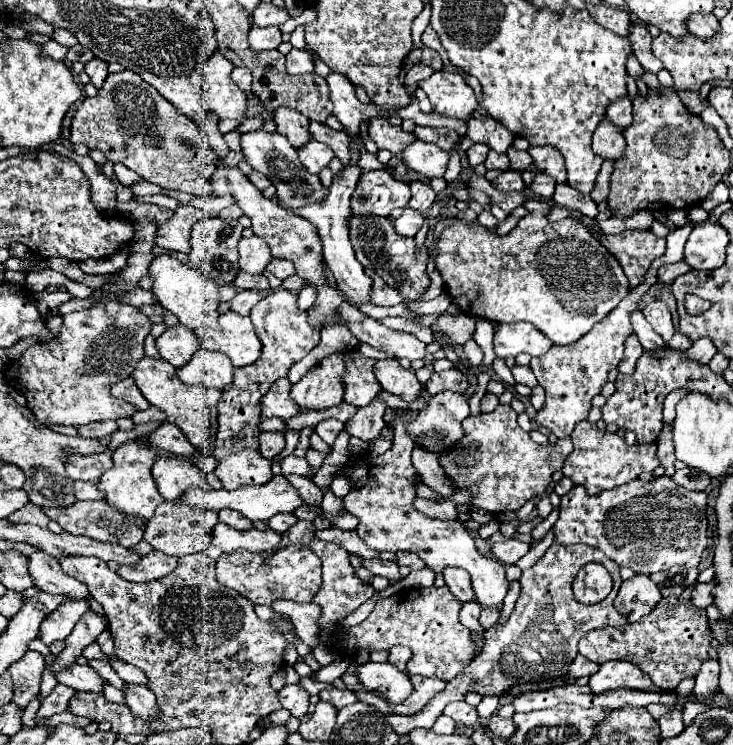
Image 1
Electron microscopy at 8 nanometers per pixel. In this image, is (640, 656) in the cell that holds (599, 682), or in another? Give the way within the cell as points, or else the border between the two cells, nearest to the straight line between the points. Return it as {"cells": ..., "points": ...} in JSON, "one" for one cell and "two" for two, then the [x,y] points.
{"cells":"two","points":[[600,665],[609,660],[629,661],[645,672],[645,674],[648,674],[655,683],[655,686],[663,690]]}

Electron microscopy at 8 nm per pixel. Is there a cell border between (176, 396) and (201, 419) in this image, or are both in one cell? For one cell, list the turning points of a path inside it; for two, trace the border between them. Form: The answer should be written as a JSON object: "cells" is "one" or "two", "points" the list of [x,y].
{"cells":"one","points":[[178,401]]}

